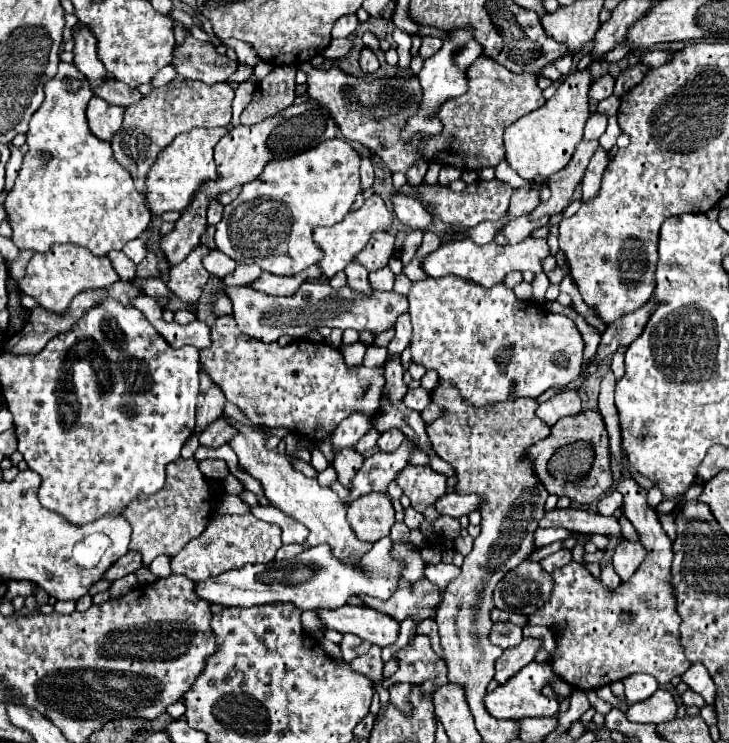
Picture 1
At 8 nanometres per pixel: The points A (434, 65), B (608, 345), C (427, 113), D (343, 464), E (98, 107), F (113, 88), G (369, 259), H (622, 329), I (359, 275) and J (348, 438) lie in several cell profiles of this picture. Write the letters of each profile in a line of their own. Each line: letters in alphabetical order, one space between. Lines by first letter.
A C
B H
D
E
F
G
I
J

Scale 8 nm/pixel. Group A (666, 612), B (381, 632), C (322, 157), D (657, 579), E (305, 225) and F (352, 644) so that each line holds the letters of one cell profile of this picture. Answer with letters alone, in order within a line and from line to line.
A D
B
C E
F

